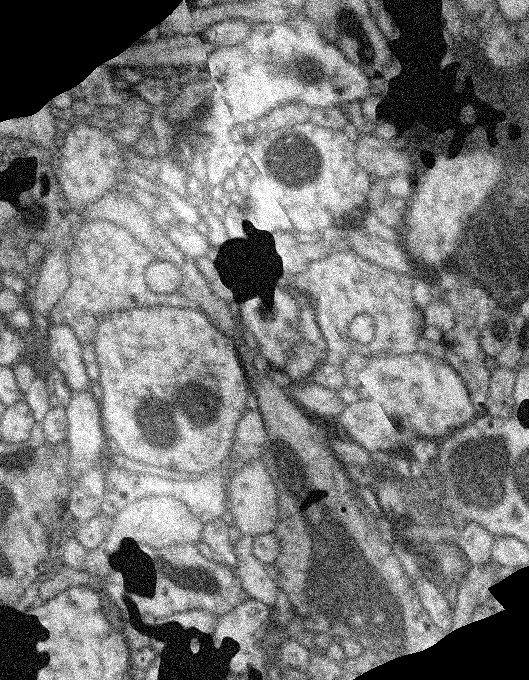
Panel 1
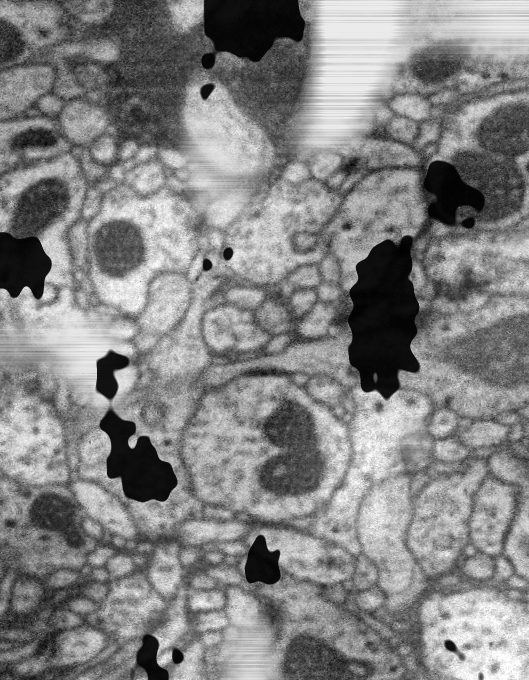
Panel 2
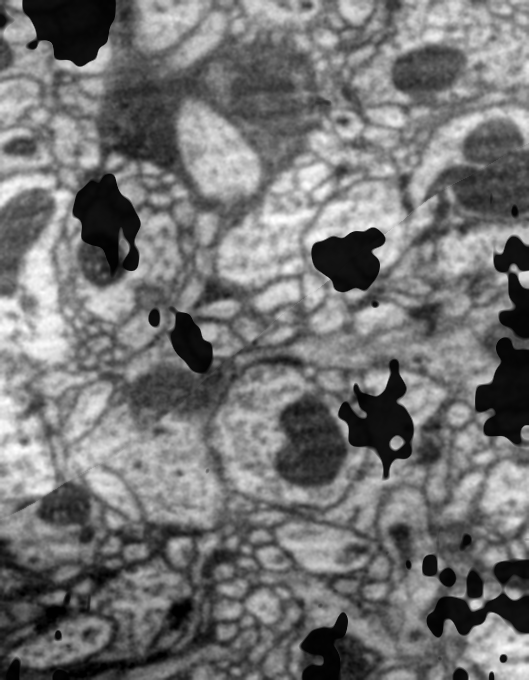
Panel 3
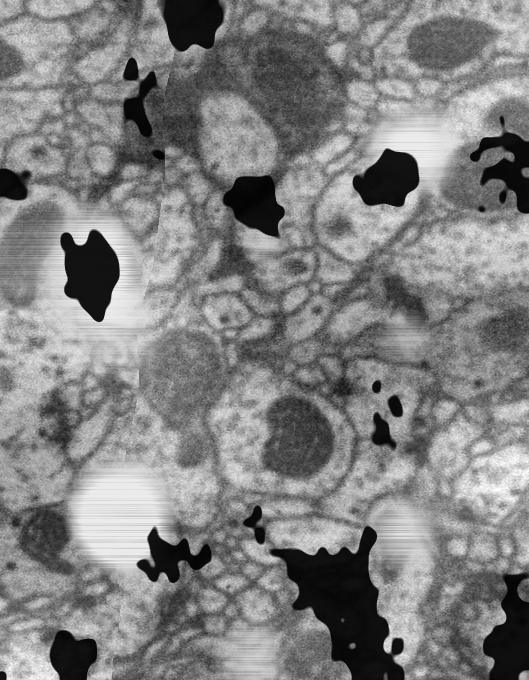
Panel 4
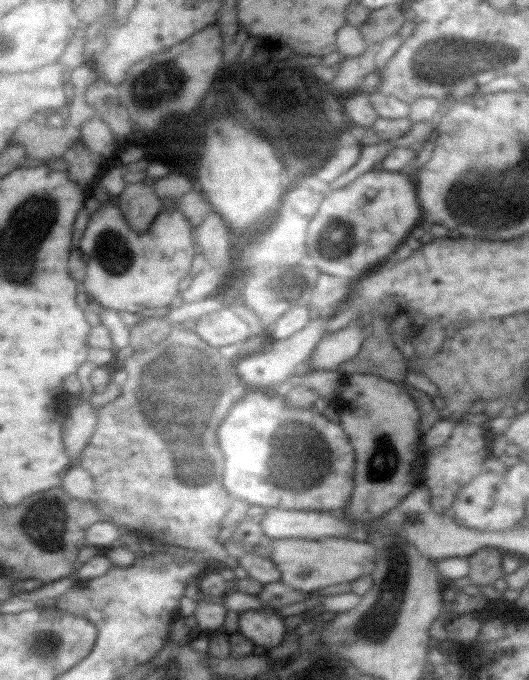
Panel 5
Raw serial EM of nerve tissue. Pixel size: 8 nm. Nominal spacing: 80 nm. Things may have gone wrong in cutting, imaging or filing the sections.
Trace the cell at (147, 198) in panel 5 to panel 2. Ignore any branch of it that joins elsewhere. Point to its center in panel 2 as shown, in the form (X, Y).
(144, 179)

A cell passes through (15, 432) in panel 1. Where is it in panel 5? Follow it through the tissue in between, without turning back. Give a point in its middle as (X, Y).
(264, 628)

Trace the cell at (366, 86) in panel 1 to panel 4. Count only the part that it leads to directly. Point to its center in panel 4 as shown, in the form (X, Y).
(33, 347)

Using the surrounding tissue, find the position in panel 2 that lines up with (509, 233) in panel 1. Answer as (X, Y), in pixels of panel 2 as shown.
(268, 71)

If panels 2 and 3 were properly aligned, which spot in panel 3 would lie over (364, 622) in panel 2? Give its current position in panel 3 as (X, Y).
(379, 611)

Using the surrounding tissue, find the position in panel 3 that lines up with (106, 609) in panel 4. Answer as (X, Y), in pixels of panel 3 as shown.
(121, 580)

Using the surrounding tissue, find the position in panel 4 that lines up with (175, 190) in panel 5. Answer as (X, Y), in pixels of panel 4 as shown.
(175, 172)

